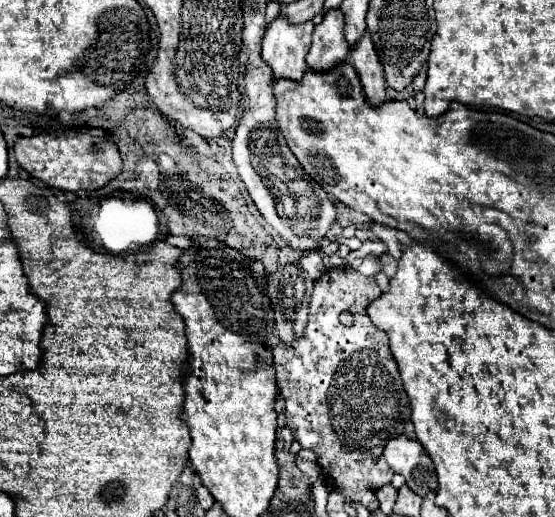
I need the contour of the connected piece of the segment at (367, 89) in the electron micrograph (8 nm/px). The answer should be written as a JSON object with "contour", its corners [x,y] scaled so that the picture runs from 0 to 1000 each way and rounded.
{"contour":[[[656,60],[656,72],[631,95],[627,118],[641,130],[659,191],[670,203],[681,203],[695,195],[695,149],[692,149],[692,130],[685,126],[685,110],[677,103],[670,64]]]}

